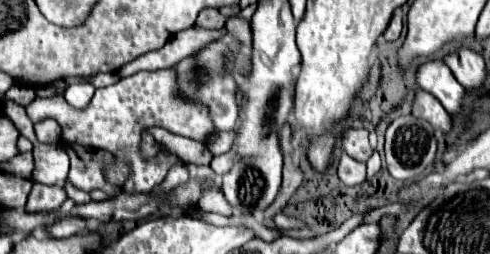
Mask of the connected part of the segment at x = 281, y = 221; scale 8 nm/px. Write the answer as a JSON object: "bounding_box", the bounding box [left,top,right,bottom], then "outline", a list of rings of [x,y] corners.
{"bounding_box":[272,213,306,230],"outline":[[[284,213],[276,214],[273,217],[272,221],[280,229],[289,230],[289,229],[302,229],[306,227],[306,225],[299,219],[284,215]]]}

